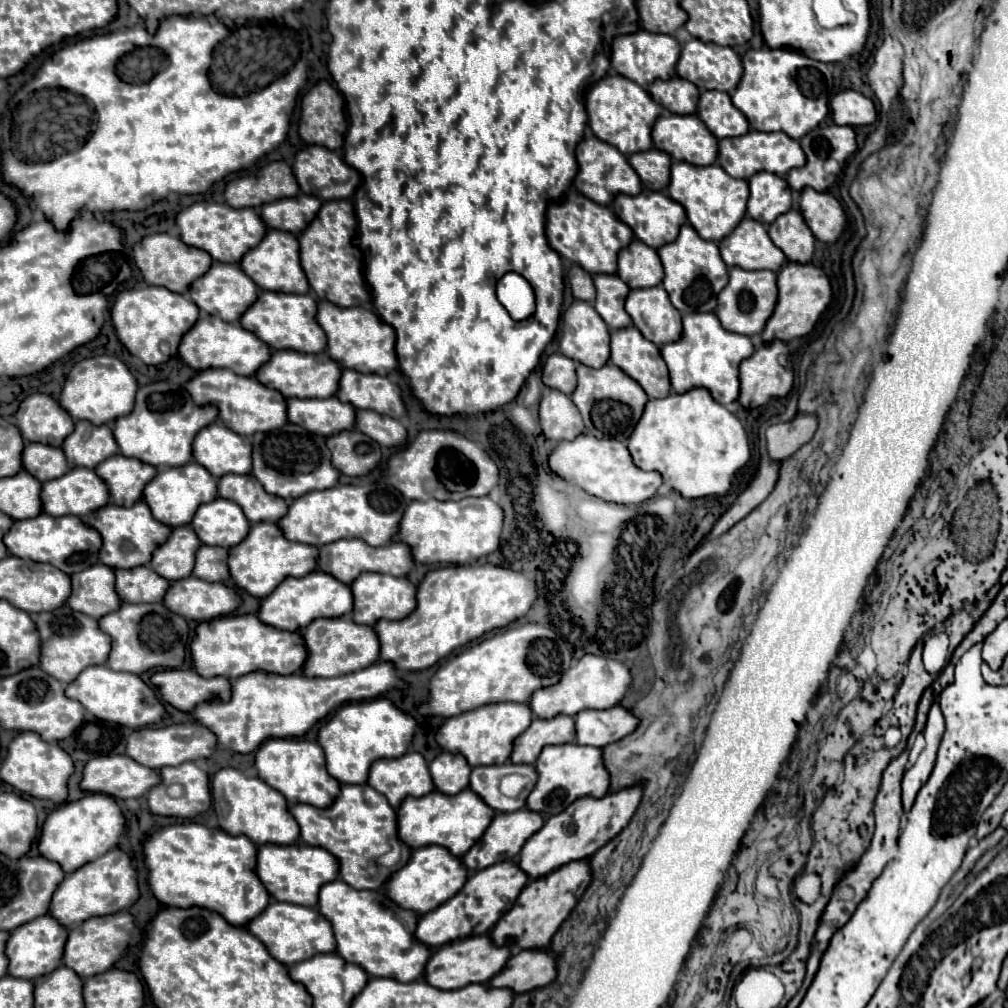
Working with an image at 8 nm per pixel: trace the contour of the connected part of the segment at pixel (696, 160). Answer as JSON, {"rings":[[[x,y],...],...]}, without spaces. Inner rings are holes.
{"rings":[[[663,115],[653,125],[655,149],[691,165],[713,165],[719,139],[695,115]]]}

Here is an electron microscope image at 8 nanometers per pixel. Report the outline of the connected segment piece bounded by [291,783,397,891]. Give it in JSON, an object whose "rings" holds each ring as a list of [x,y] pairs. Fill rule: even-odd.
{"rings":[[[341,785],[341,795],[331,807],[317,809],[313,805],[293,805],[291,813],[301,827],[301,841],[333,853],[341,865],[339,877],[353,889],[375,891],[387,883],[393,869],[369,863],[391,849],[389,841],[397,835],[397,813],[379,791],[371,789],[371,785]]]}

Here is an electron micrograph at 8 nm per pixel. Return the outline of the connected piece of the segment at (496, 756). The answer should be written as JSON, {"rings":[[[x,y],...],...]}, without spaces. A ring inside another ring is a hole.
{"rings":[[[491,703],[445,719],[437,731],[437,743],[449,753],[463,753],[471,767],[503,765],[511,757],[515,737],[519,737],[531,725],[531,721],[533,711],[527,703]]]}

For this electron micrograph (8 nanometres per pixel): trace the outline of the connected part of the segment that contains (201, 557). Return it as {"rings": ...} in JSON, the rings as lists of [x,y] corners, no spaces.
{"rings":[[[201,545],[197,551],[197,561],[193,575],[203,581],[229,581],[229,567],[227,567],[229,551],[225,547],[209,547]]]}

